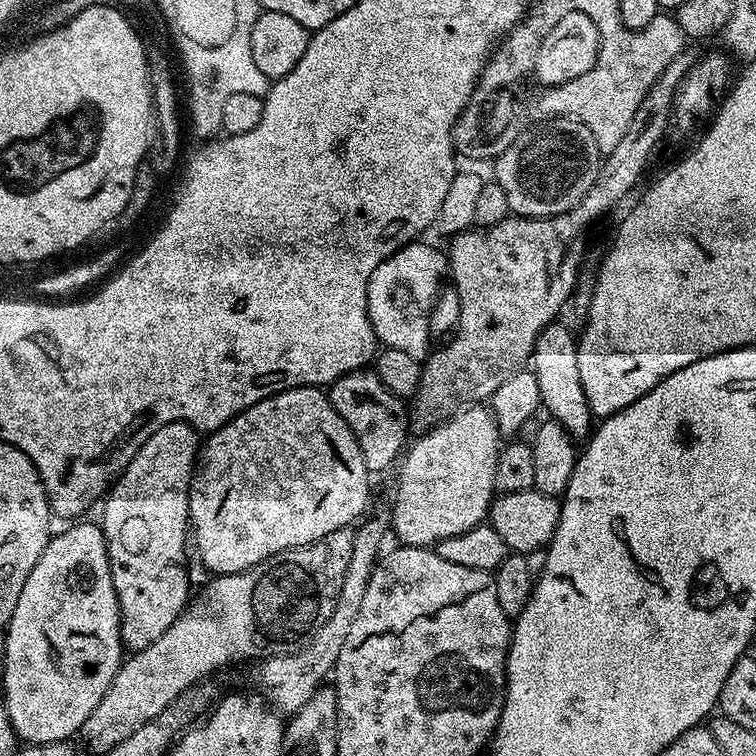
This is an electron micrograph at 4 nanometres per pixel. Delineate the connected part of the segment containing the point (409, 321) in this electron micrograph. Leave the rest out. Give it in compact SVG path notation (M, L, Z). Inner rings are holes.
M426 240L405 244L375 268L367 284L367 314L381 345L405 351L418 361L429 355L428 342L432 339L430 311L448 273L447 255Z

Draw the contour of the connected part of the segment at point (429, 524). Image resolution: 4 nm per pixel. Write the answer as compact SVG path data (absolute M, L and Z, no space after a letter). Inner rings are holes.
M465 406L415 440L416 437L398 464L400 481L396 484L396 501L390 511L390 528L400 539L397 541L409 548L426 548L485 523L496 492L494 470L502 447L502 437L491 411L484 406Z

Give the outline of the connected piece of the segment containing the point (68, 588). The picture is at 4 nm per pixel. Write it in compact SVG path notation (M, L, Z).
M84 522L73 523L65 527L68 528L65 532L57 531L49 539L46 550L42 550L42 558L34 562L34 570L30 570L30 578L26 578L22 586L22 594L18 594L18 606L14 606L14 614L6 625L8 633L2 636L6 642L2 703L10 714L17 737L25 745L75 737L86 718L90 718L94 706L102 702L122 663L120 607L104 529L99 523L80 523Z

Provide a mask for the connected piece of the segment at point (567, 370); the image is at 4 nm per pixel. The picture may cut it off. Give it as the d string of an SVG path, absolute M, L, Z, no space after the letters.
M559 322L547 324L534 342L530 361L530 370L538 378L538 394L543 411L573 437L584 438L593 431L594 417L590 397L578 374L578 354L576 353L577 337Z

